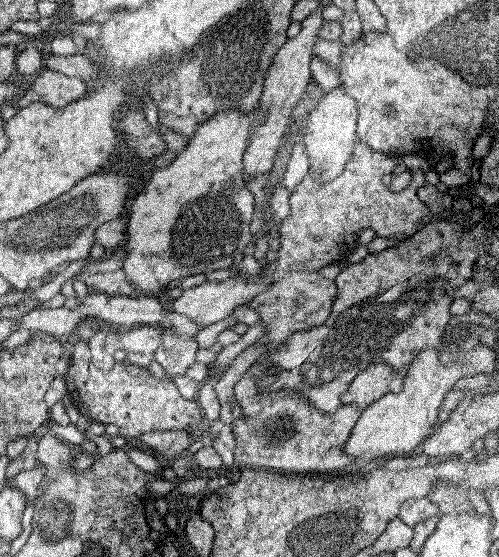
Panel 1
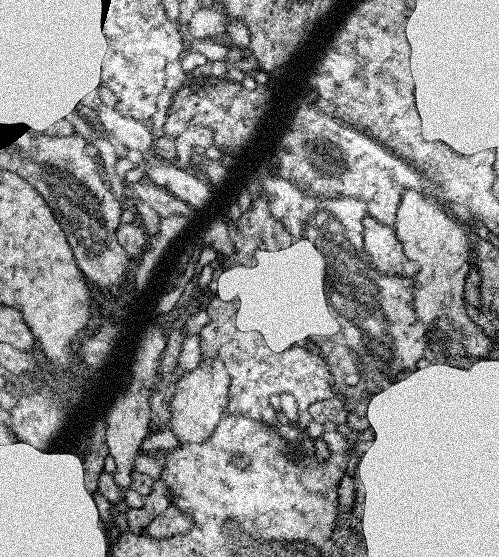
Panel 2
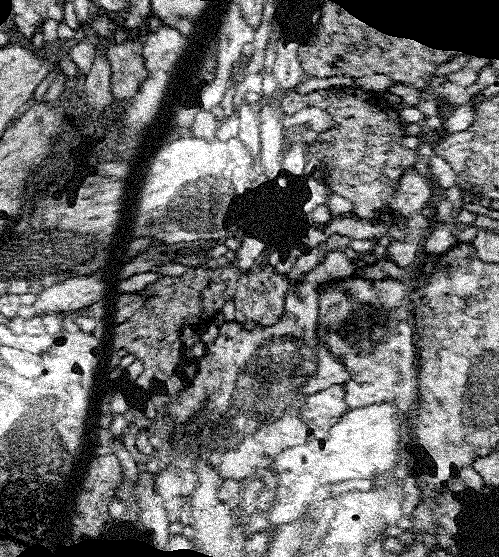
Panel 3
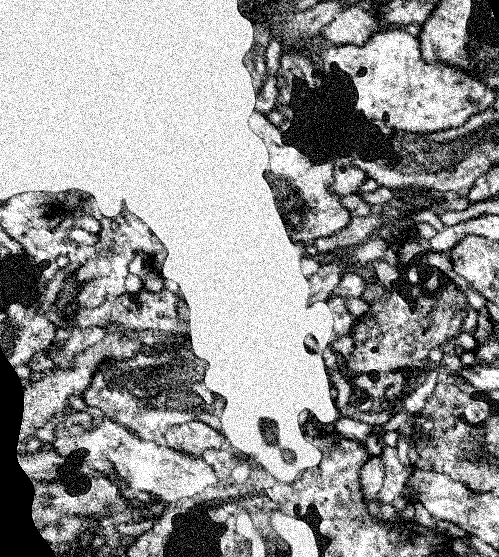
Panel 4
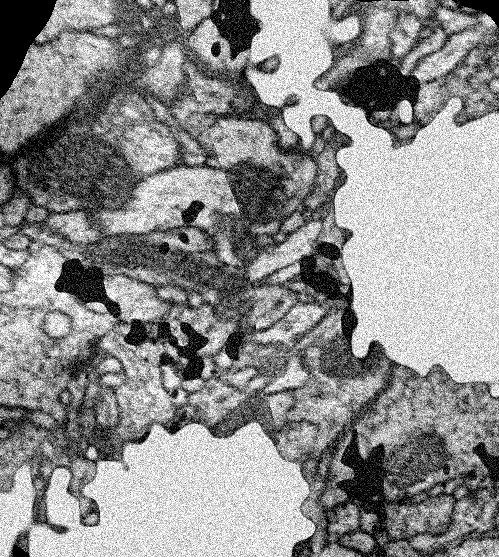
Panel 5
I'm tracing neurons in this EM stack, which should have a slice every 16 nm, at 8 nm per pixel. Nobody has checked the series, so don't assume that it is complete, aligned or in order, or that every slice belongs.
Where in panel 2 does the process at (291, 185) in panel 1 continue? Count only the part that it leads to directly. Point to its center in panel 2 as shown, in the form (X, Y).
(190, 357)

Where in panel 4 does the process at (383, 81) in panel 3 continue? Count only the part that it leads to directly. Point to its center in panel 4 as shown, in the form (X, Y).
(476, 301)

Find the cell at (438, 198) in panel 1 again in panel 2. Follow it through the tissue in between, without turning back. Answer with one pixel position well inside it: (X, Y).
(333, 410)

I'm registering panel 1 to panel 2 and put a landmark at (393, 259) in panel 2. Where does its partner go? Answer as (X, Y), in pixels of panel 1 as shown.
(381, 382)

